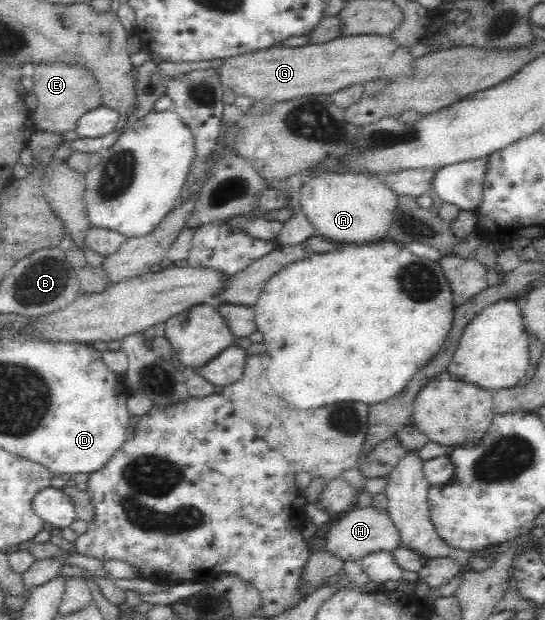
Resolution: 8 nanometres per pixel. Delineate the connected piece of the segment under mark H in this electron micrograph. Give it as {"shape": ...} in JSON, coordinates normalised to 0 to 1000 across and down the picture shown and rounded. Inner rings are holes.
{"shape":[[[684,818],[670,821],[648,819],[640,823],[633,834],[609,844],[596,861],[596,876],[589,887],[604,890],[611,897],[626,900],[629,905],[661,905],[681,889],[719,889],[734,881],[732,855],[708,824],[694,824]]]}

